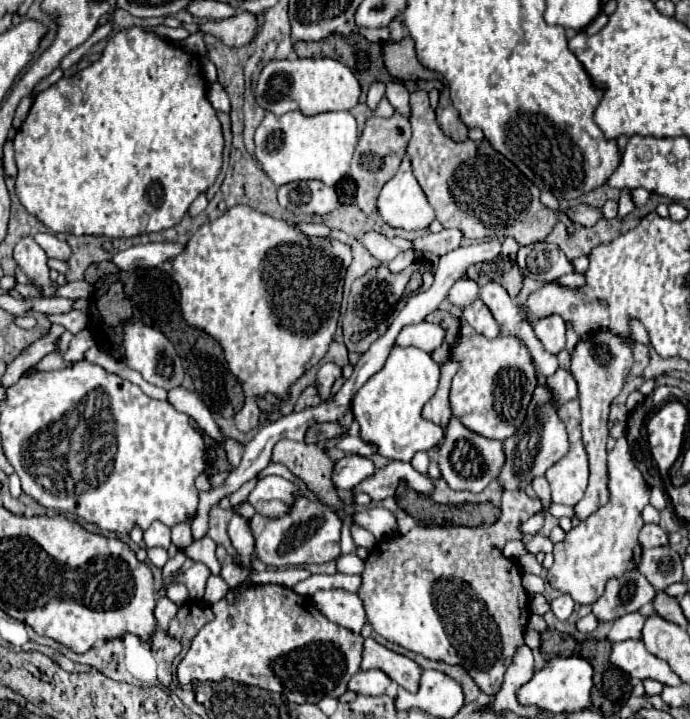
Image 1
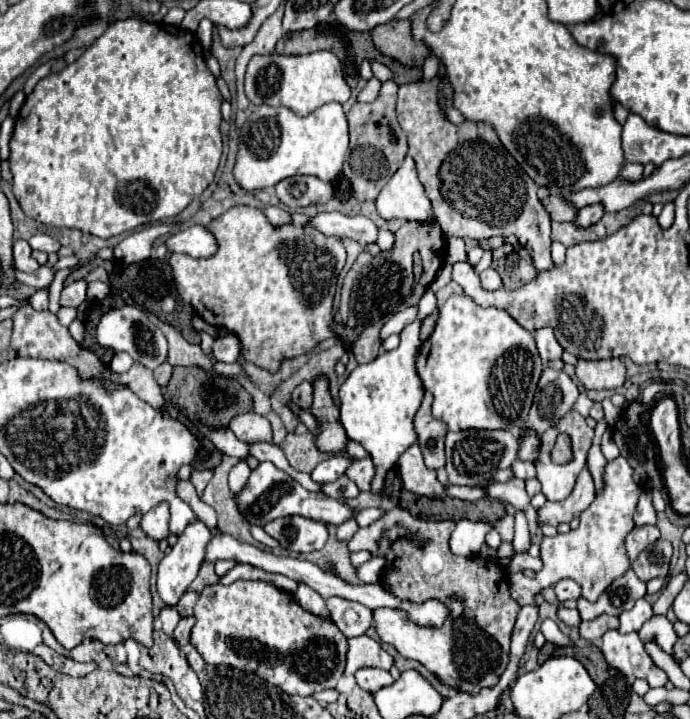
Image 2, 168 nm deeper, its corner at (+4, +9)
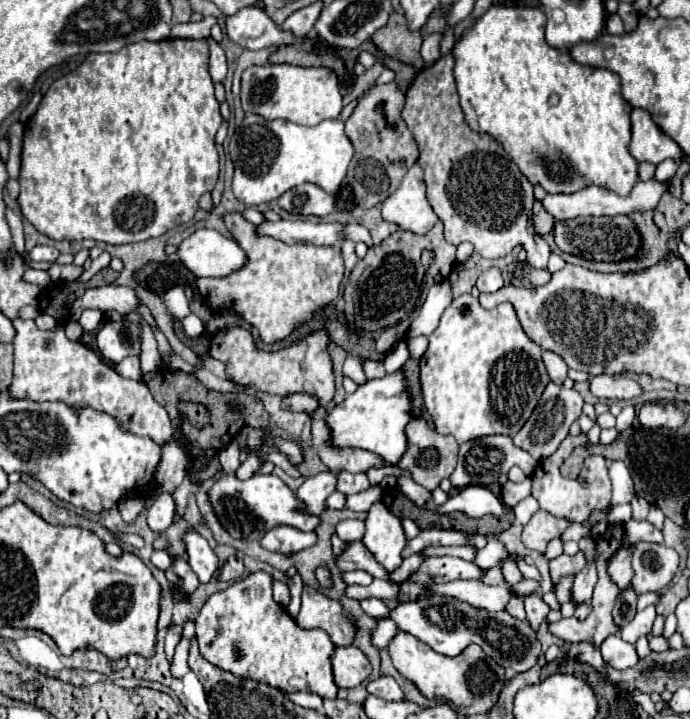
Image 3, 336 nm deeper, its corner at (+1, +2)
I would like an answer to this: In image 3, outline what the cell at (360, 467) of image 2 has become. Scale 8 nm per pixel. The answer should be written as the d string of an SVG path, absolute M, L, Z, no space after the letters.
M340 471L338 473L338 491L344 495L352 495L352 493L360 493L366 491L370 487L370 481L366 477L366 473L348 473L348 471Z

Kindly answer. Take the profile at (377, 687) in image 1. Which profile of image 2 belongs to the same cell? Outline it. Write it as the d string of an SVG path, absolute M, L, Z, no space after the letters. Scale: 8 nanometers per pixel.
M361 668L361 670L357 670L355 680L363 690L373 694L373 692L389 686L393 682L393 676L381 668Z

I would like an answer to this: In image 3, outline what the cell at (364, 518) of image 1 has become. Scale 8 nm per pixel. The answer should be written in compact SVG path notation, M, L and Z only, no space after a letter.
M232 441L220 451L220 463L226 475L218 479L210 489L210 501L214 505L214 511L220 523L228 529L228 533L236 539L262 539L270 529L278 525L290 525L302 531L316 531L316 527L320 525L320 517L304 513L304 505L296 501L296 493L280 477L256 473L246 481L236 479L240 452L236 441Z

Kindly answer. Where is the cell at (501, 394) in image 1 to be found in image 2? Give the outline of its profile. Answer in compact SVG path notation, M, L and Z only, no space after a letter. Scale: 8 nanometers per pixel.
M453 294L441 308L439 308L439 314L437 314L437 324L435 324L435 330L433 334L421 344L419 348L419 356L417 356L417 374L423 382L423 388L427 392L433 394L433 416L441 422L445 422L449 426L449 430L457 432L457 430L509 430L513 434L517 434L521 430L521 426L525 424L525 418L529 414L529 408L531 408L531 402L533 402L533 394L535 394L535 388L537 388L537 380L543 372L543 364L541 364L541 358L539 358L539 352L535 348L535 340L533 340L533 334L529 330L525 330L523 326L519 326L505 310L499 310L495 306L491 308L483 308L479 304L475 304L469 296L465 294Z

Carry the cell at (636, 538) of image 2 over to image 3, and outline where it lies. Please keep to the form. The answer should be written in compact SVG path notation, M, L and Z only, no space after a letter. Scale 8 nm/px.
M622 547L610 561L608 573L612 581L624 589L632 581L632 547Z

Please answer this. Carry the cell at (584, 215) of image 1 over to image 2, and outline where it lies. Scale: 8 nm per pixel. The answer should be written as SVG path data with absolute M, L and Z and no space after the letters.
M549 196L541 202L553 222L571 222L577 214L577 210L573 210L573 206L569 206L561 196Z

